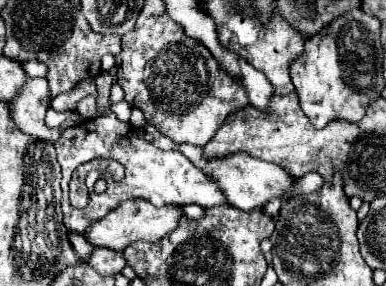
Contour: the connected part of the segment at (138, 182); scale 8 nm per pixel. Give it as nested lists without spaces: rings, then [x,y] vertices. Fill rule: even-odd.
[[[106,112],[104,116],[100,116],[96,120],[86,120],[82,124],[68,128],[56,140],[56,152],[58,152],[58,162],[62,166],[64,224],[66,224],[66,228],[70,228],[78,234],[82,234],[82,230],[86,230],[86,226],[90,226],[90,222],[96,222],[98,218],[102,218],[110,210],[114,210],[118,204],[122,204],[124,200],[132,200],[132,198],[148,200],[154,206],[198,204],[202,208],[210,208],[210,206],[218,206],[218,204],[226,202],[226,198],[222,198],[222,194],[218,194],[218,186],[214,186],[214,182],[210,182],[210,178],[206,178],[188,158],[184,158],[184,154],[180,154],[176,150],[164,152],[164,150],[158,150],[156,146],[150,146],[150,142],[140,140],[136,136],[136,130],[130,124],[120,122],[112,112]],[[92,158],[118,160],[120,164],[126,166],[126,176],[122,182],[108,180],[108,190],[102,194],[94,194],[90,198],[90,204],[86,208],[78,210],[68,202],[68,180],[80,164],[90,162]]]

